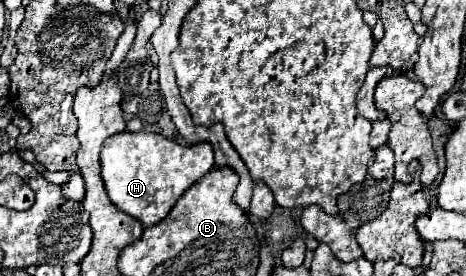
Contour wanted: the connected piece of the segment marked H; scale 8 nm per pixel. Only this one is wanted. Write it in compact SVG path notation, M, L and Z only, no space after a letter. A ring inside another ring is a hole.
M140 131L140 133L118 133L102 145L102 179L110 201L124 213L132 215L144 227L160 223L174 203L190 189L202 175L214 167L214 153L210 143L198 143L182 147L162 135Z

